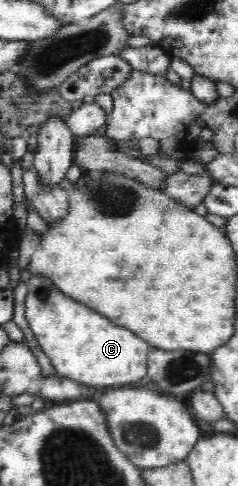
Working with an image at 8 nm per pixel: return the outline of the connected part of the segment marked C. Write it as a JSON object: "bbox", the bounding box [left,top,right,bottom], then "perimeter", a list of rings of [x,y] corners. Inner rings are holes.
{"bbox":[24,275,152,387],"perimeter":[[[32,275],[27,283],[24,305],[26,321],[38,341],[38,345],[54,366],[56,378],[74,380],[76,383],[94,385],[94,387],[96,385],[110,387],[110,385],[136,383],[142,377],[146,377],[148,353],[152,351],[152,347],[144,339],[136,337],[132,331],[112,325],[106,317],[102,317],[102,315],[94,313],[92,309],[84,307],[82,303],[66,297],[65,293],[56,289],[48,277]]]}

